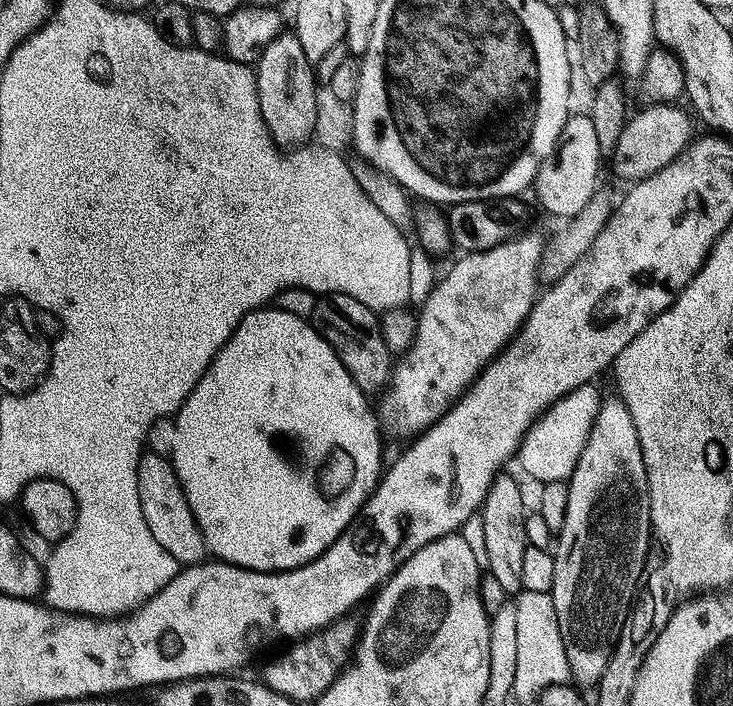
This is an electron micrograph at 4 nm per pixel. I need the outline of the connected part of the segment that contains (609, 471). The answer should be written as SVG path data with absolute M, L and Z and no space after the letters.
M601 399L586 446L566 483L566 522L554 540L554 580L550 595L571 679L581 689L591 689L600 683L612 657L612 647L618 642L622 626L632 611L638 581L643 577L644 565L650 559L648 539L651 541L654 536L642 446L638 442L638 430L634 430L634 418L630 418L630 410L623 400Z

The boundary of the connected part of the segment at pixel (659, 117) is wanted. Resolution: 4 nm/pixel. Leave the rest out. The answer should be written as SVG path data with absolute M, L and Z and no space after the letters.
M648 104L641 112L633 111L627 117L610 159L613 174L620 180L635 182L650 178L650 174L658 174L658 170L670 166L670 162L681 156L694 139L693 117L687 114L676 104Z

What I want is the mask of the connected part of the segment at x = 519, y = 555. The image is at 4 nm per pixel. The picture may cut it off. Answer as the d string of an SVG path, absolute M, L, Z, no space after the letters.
M497 474L494 478L494 482L484 499L484 504L478 513L478 521L480 520L480 532L484 535L482 556L486 561L487 575L495 578L502 585L502 590L506 590L509 594L515 594L525 591L522 582L522 561L525 559L525 553L529 546L526 532L526 509L524 510L524 496L520 493L519 482L512 476L504 475Z

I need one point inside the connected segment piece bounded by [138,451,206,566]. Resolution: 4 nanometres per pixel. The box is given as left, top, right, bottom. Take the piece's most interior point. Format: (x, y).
(164, 504)

